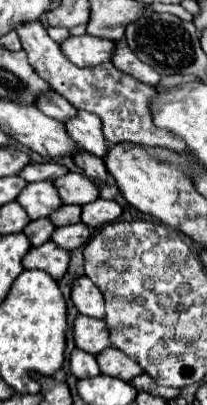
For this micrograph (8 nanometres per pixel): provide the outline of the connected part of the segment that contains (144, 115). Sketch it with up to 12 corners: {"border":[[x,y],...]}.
{"border":[[39,21],[17,29],[33,69],[109,143],[185,153],[157,129],[151,85],[105,61],[77,67]]}

